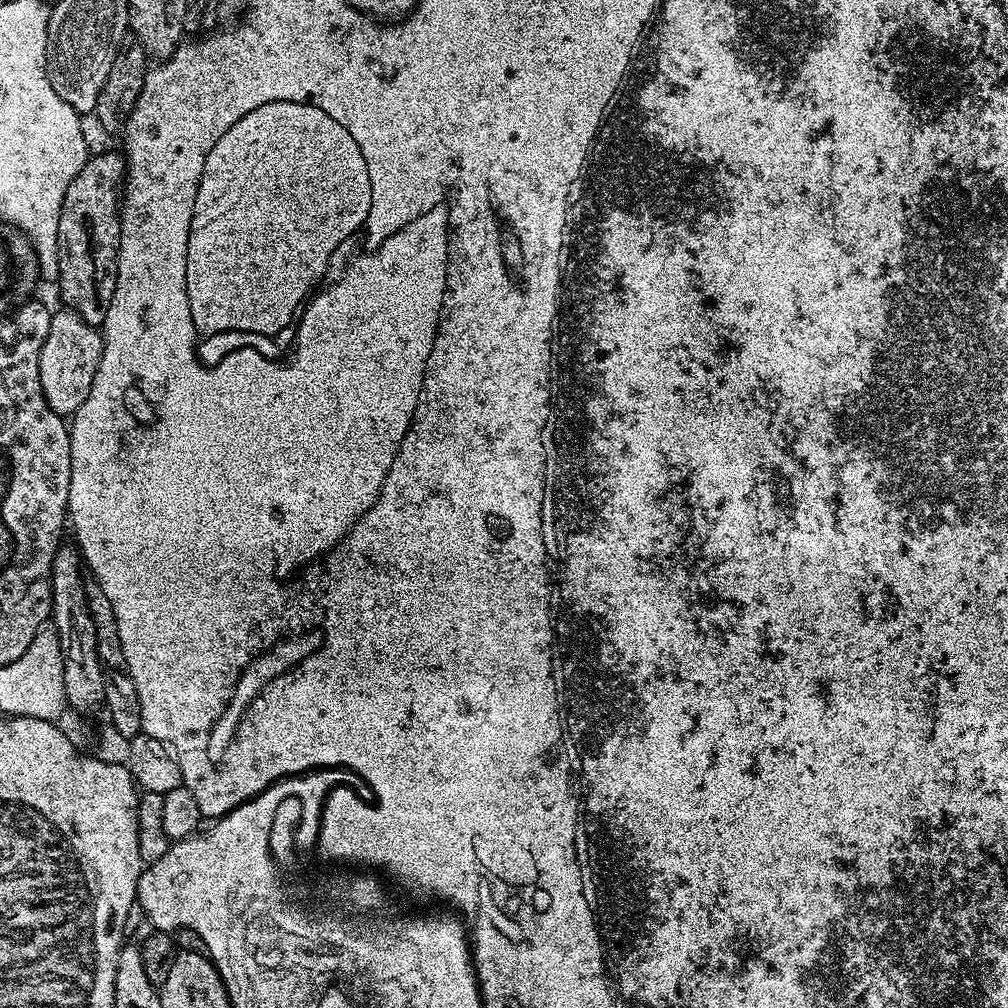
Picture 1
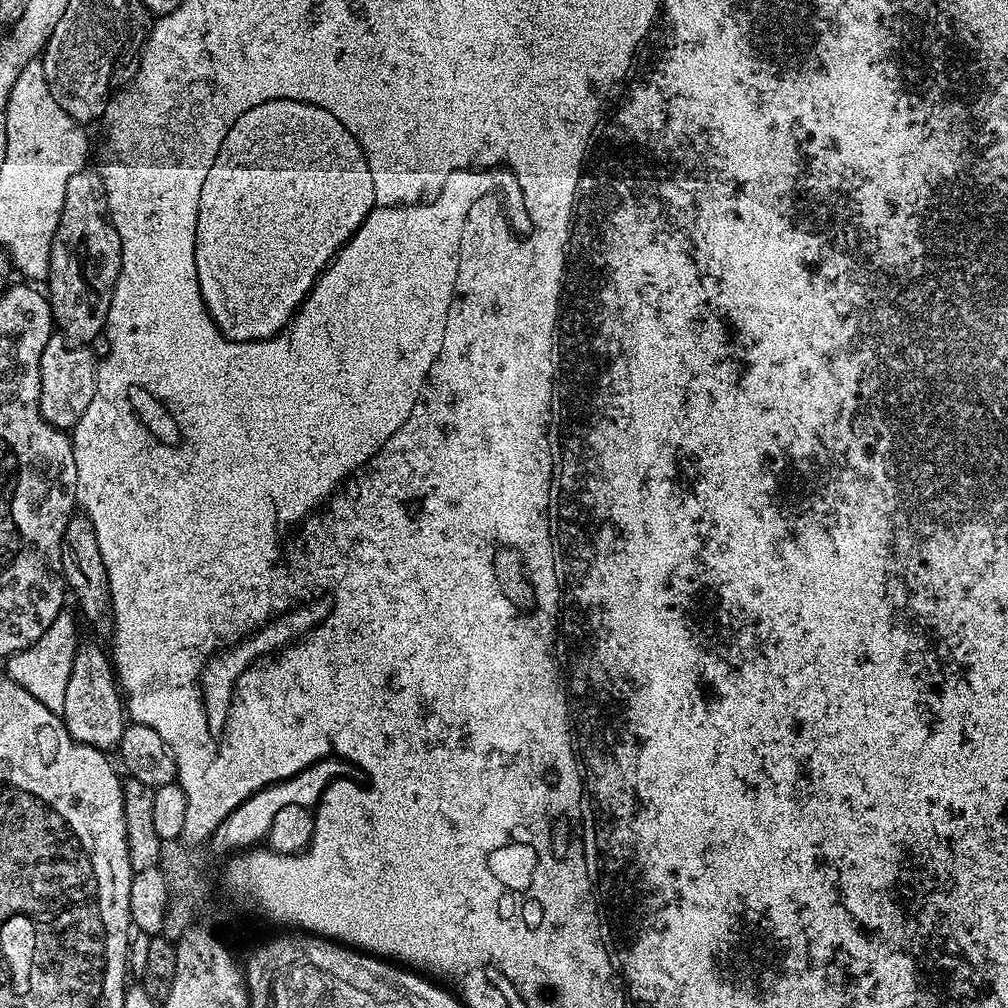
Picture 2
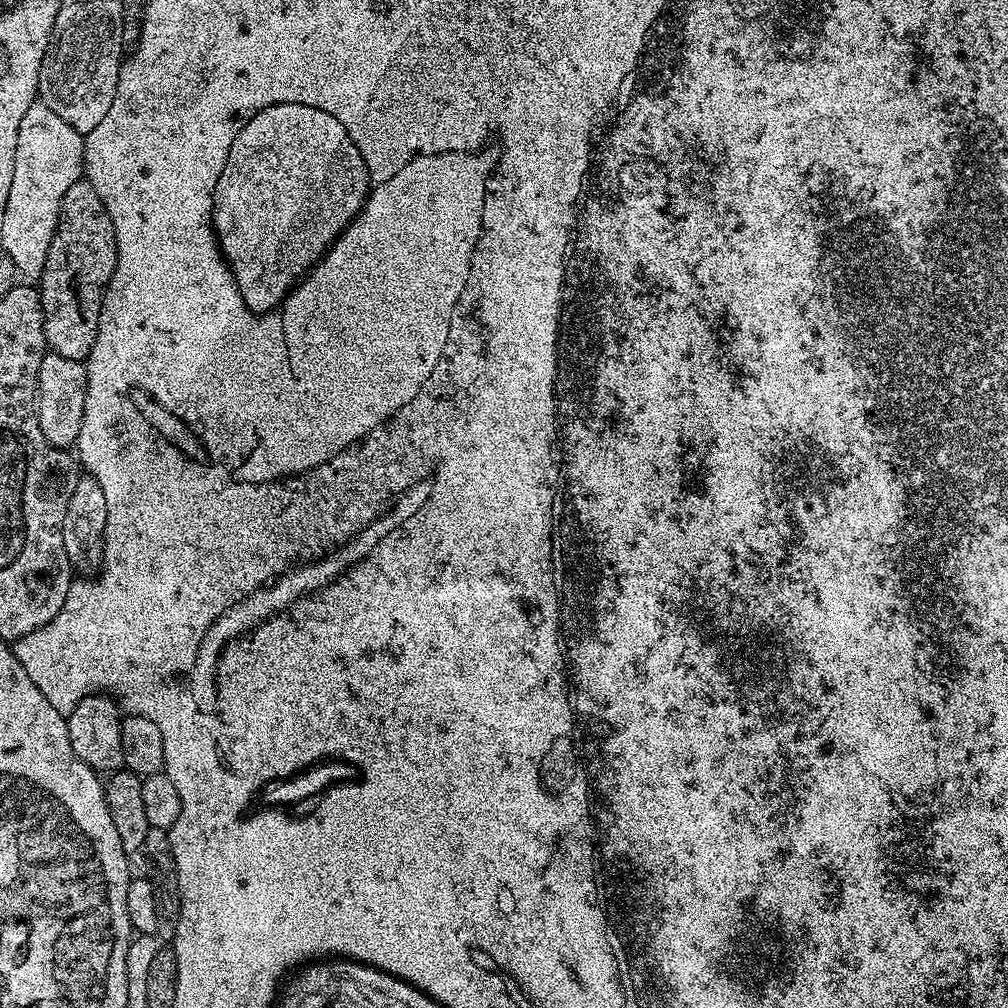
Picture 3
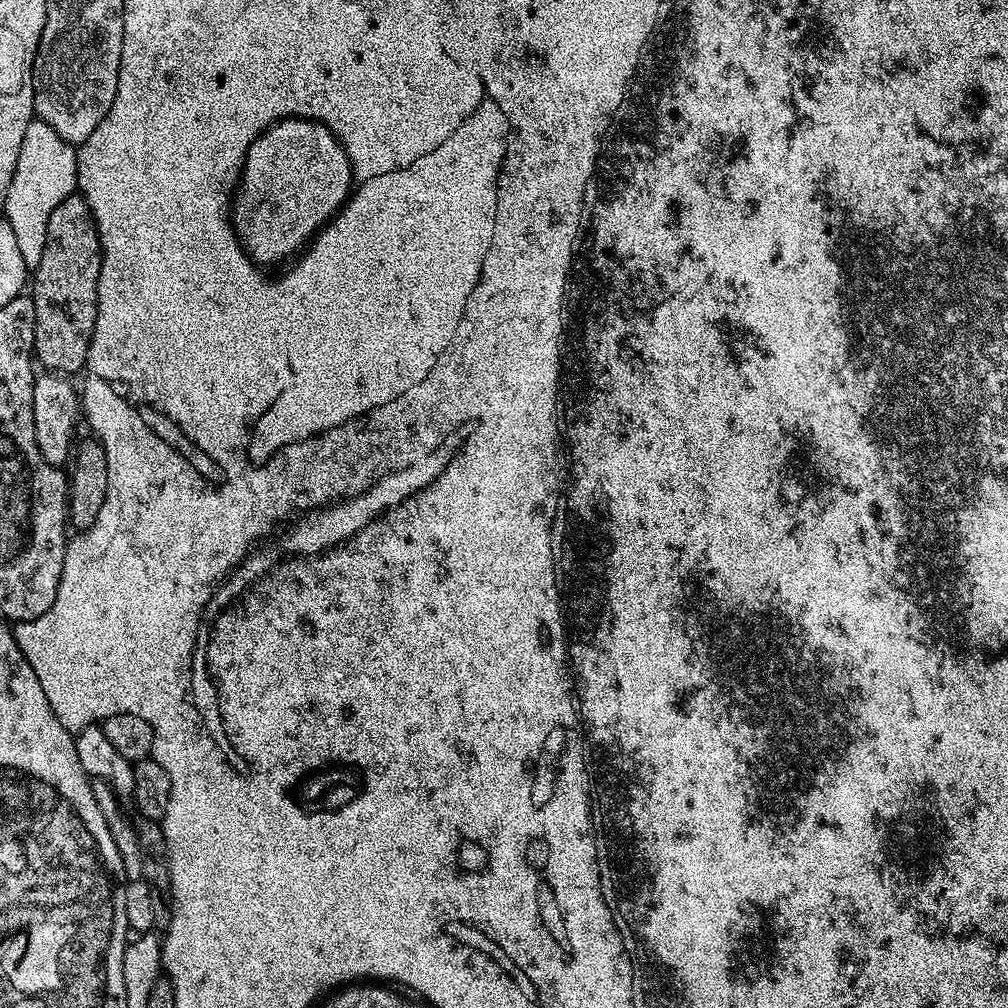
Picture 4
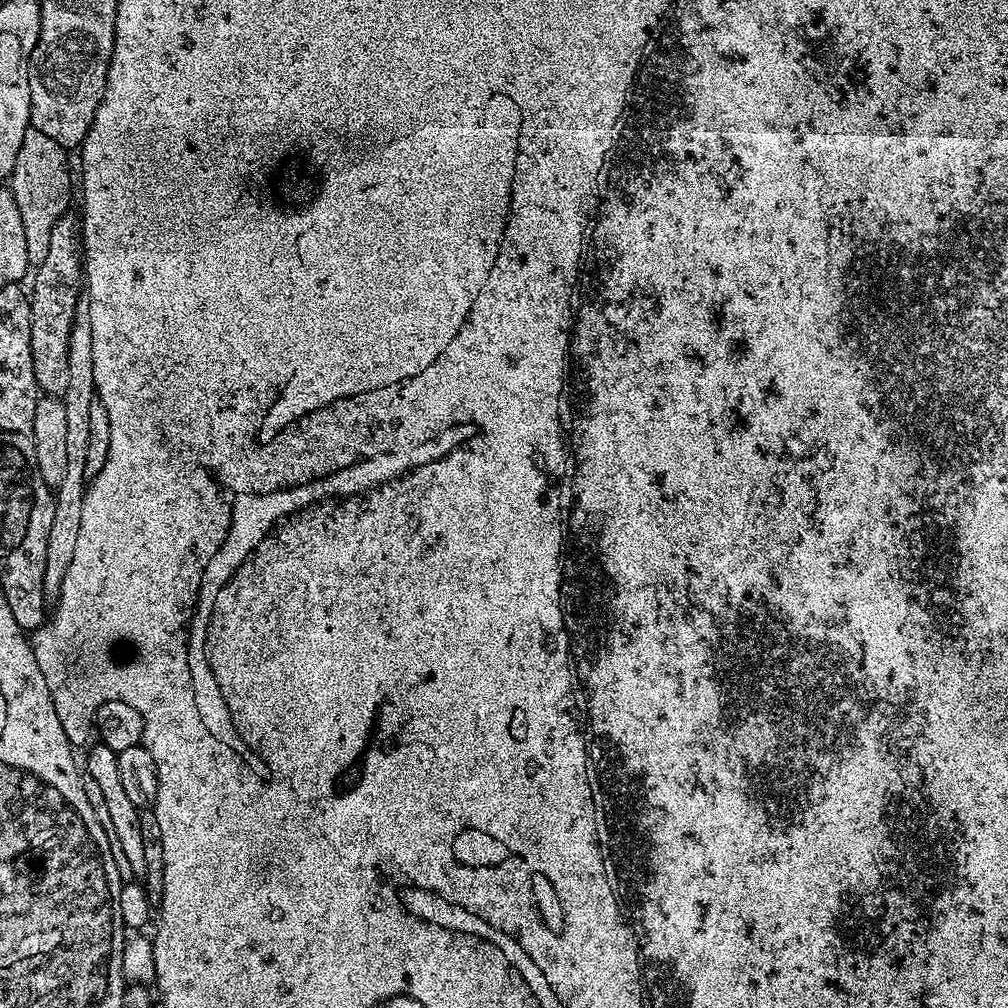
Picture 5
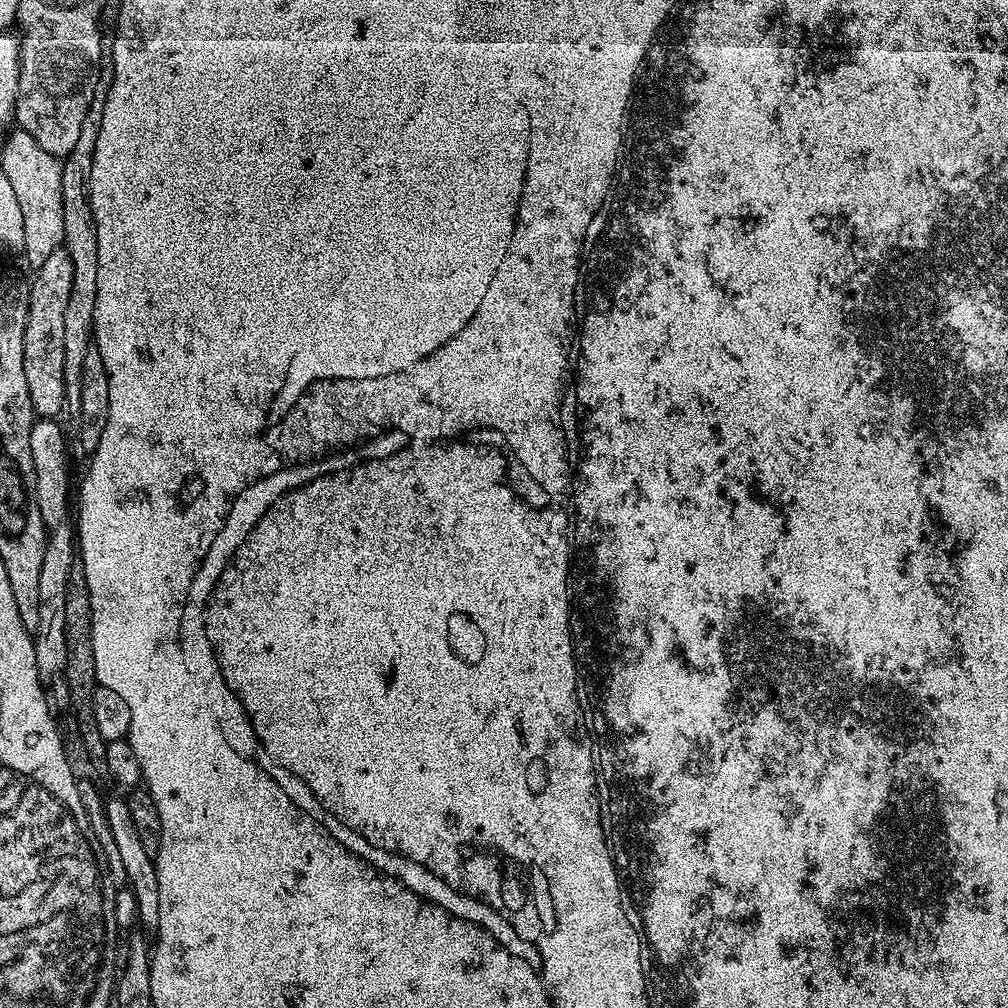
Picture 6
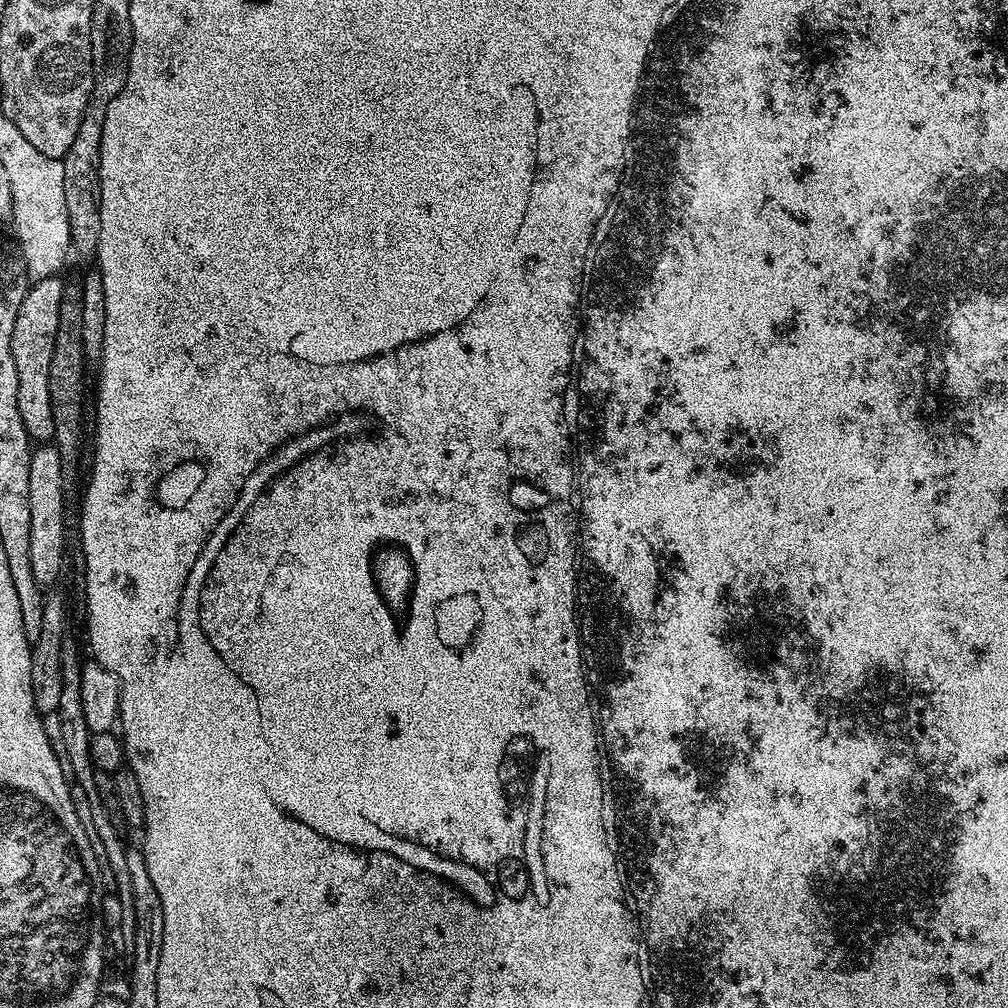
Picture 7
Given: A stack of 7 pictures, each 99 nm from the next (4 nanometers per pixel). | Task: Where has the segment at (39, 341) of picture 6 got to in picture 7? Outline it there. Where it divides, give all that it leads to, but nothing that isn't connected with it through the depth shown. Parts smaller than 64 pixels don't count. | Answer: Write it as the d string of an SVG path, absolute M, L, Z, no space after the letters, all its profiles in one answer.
M48 274L31 285L26 294L26 298L22 298L22 306L18 309L18 322L14 322L14 363L18 365L18 410L22 413L22 422L26 426L29 437L36 442L48 442L54 437L54 410L50 410L50 358L54 358L54 338L58 334L58 314L62 306L62 294L64 293L65 281L59 280L61 277L56 274Z

